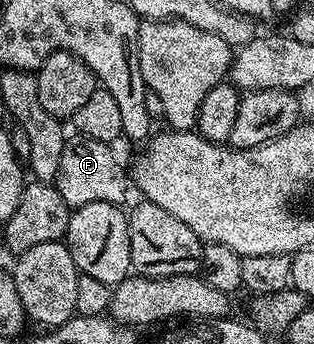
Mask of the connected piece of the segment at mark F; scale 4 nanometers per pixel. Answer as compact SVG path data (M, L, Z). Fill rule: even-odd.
M80 136L79 141L68 140L61 151L61 167L54 179L55 189L72 211L85 207L85 203L109 203L122 206L127 197L129 169L119 162L112 146L106 141Z

